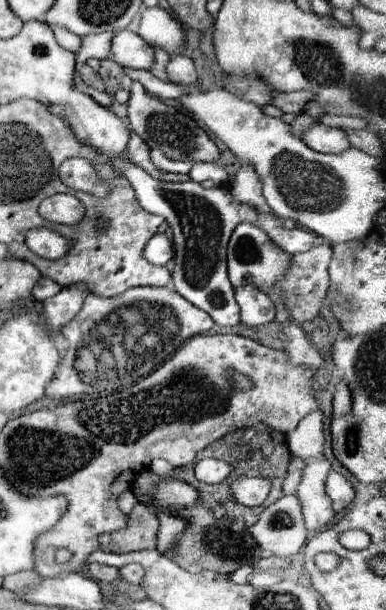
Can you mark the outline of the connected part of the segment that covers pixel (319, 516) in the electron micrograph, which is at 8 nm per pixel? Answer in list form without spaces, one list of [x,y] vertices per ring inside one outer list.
[[[324,459],[306,461],[304,477],[298,487],[298,497],[302,499],[302,513],[306,519],[306,527],[310,531],[320,531],[336,519],[336,511],[332,509],[330,497],[324,495],[324,481],[330,471],[330,463]]]

